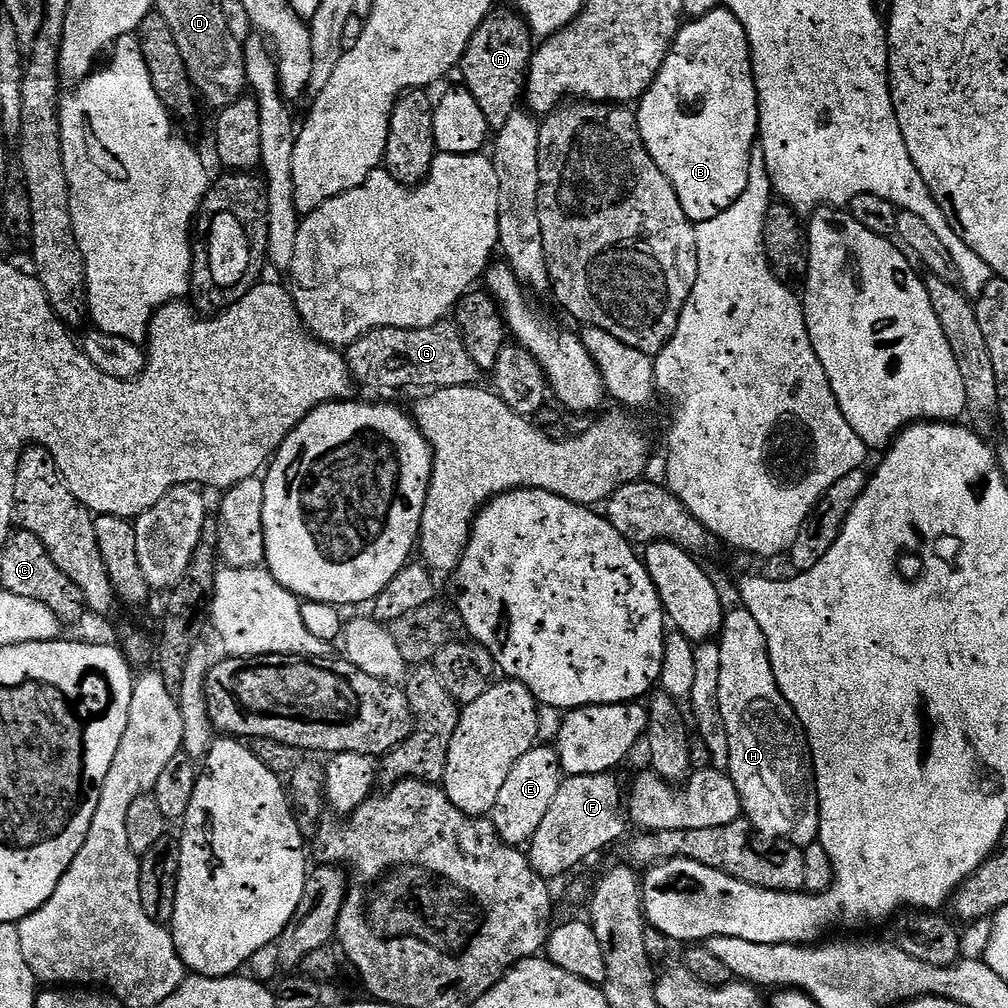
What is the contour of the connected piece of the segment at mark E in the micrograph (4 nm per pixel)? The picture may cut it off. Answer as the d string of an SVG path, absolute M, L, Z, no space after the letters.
M547 745L531 748L514 764L490 813L491 822L504 843L512 847L527 845L537 832L539 823L546 818L563 777L559 756L553 747Z

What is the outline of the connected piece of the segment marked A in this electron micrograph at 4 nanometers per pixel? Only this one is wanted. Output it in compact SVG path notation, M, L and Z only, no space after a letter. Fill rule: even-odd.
M516 10L489 12L466 46L458 72L464 75L463 87L467 88L474 102L478 102L482 114L486 114L486 122L493 133L500 132L502 126L506 126L510 114L521 107L533 51L534 37L528 29L528 21Z

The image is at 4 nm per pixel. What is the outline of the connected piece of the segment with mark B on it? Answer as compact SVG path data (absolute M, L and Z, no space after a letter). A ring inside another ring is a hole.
M721 6L710 10L708 14L689 19L681 27L672 40L672 49L668 51L662 62L662 70L658 70L658 74L652 85L649 86L648 92L640 97L635 114L642 134L642 142L650 154L650 158L654 158L658 170L662 170L662 174L666 174L670 186L674 186L674 194L678 194L678 202L682 202L682 210L686 210L686 214L691 218L693 224L697 225L706 222L710 218L718 218L718 214L722 214L727 208L734 206L734 202L738 202L738 198L746 190L750 178L750 158L752 157L752 149L757 147L758 144L760 115L758 114L756 83L752 73L752 51L748 45L746 30L740 19L729 8Z

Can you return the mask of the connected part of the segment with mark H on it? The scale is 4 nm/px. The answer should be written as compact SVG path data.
M742 606L729 611L718 636L722 654L722 671L718 678L718 706L722 710L722 722L726 722L726 734L730 734L730 762L727 773L738 786L743 815L761 837L773 841L784 840L804 850L820 839L820 799L816 789L816 771L812 765L812 751L804 735L804 723L794 714L790 702L778 690L774 670L768 653L766 634L762 626Z

